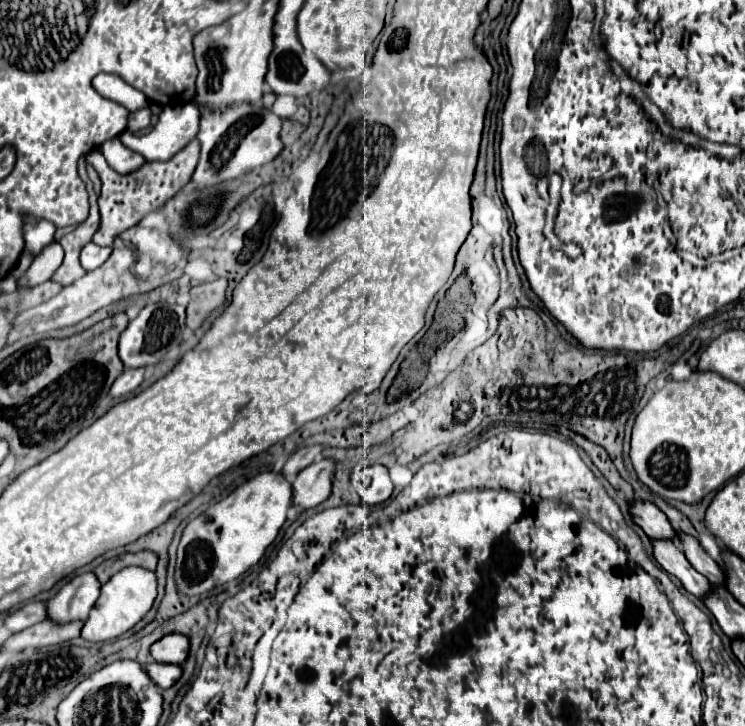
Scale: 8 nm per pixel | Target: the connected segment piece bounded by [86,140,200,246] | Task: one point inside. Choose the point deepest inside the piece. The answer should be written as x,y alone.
125,200

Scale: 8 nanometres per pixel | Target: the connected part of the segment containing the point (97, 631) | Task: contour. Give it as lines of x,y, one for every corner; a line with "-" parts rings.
130,566
114,574
100,590
100,598
96,600
92,614
84,622
82,638
88,642
108,642
124,632
128,632
134,624
138,624
144,614
152,608
156,598
156,574
150,570
140,570
138,566

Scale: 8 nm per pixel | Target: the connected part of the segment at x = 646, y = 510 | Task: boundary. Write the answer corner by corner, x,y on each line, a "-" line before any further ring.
634,502
630,508
634,522
652,538
652,540
678,540
678,532
668,520
668,516
658,510
654,504

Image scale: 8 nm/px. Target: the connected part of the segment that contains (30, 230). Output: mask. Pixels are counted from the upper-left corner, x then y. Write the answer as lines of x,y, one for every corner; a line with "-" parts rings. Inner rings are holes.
28,220
28,226
24,226
24,242
26,242
26,250
36,254
44,248
44,244
54,240
56,231
55,225
48,220

